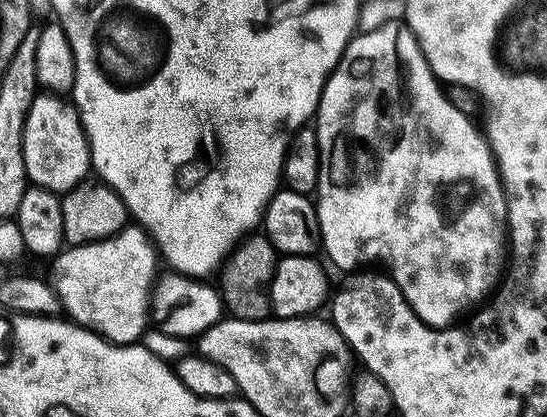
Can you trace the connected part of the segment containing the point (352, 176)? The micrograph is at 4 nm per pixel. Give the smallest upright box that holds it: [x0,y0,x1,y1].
[312,22,508,327]

